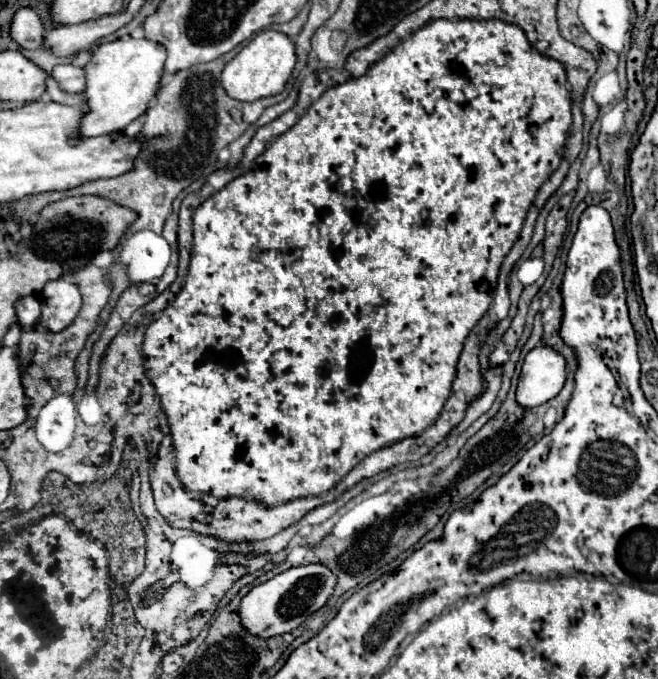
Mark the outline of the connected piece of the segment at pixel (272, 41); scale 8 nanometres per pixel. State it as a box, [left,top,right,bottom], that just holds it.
[221,29,297,101]

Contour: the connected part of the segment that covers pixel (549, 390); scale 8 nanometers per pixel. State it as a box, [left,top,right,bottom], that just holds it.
[517,345,567,407]

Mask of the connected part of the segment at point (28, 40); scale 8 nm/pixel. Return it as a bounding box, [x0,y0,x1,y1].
[11,9,45,49]

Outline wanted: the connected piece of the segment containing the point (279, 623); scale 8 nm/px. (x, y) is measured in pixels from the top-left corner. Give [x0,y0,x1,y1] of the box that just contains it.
[239,563,337,637]

